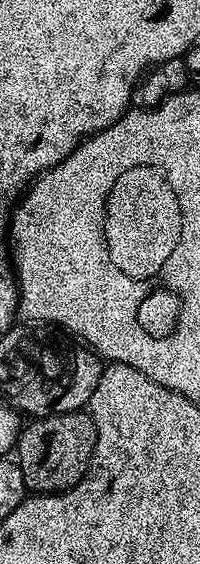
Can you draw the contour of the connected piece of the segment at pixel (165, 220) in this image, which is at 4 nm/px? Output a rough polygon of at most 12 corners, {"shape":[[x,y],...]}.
{"shape":[[135,168],[105,200],[111,262],[152,281],[183,218],[160,168]]}

